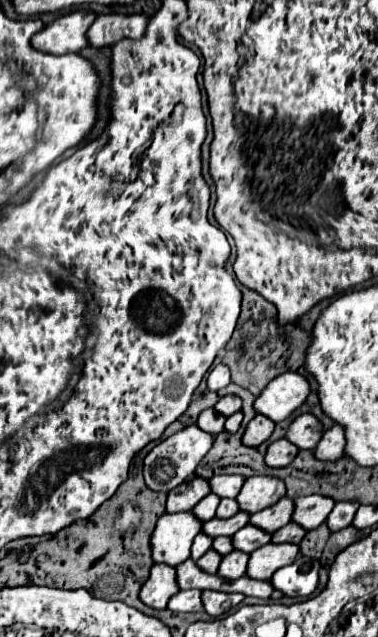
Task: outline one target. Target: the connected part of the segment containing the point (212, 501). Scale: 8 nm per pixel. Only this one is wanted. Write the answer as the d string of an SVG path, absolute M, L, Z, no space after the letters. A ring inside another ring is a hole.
M210 493L210 495L206 495L206 497L194 507L194 515L196 515L198 519L202 519L202 521L208 521L208 519L214 517L218 503L220 503L220 499L218 499L214 493Z

